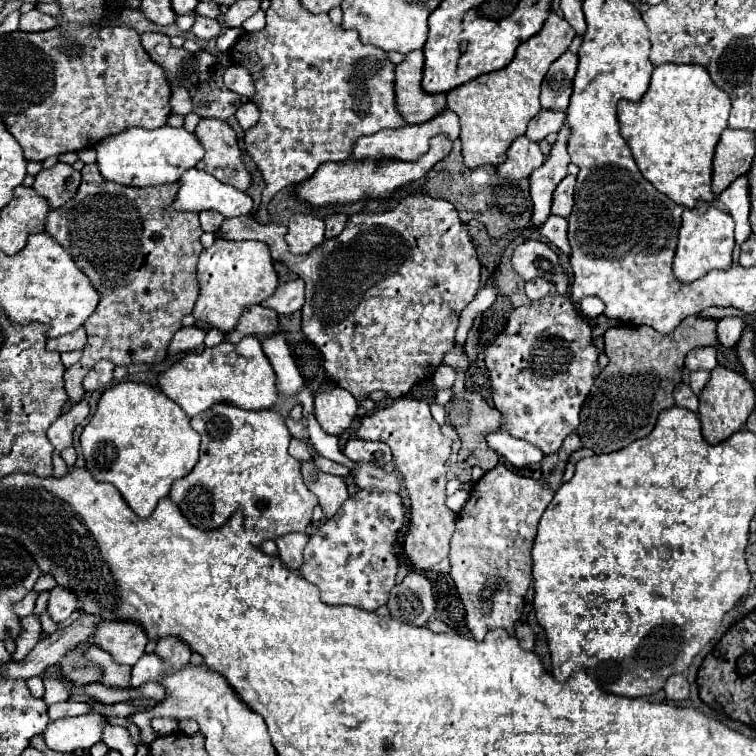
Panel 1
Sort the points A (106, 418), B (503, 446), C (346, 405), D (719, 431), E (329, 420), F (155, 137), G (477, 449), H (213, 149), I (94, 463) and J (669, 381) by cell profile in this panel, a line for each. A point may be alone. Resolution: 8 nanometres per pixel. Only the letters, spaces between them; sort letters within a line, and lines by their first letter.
A I
B
C E
D
F
G
H
J

